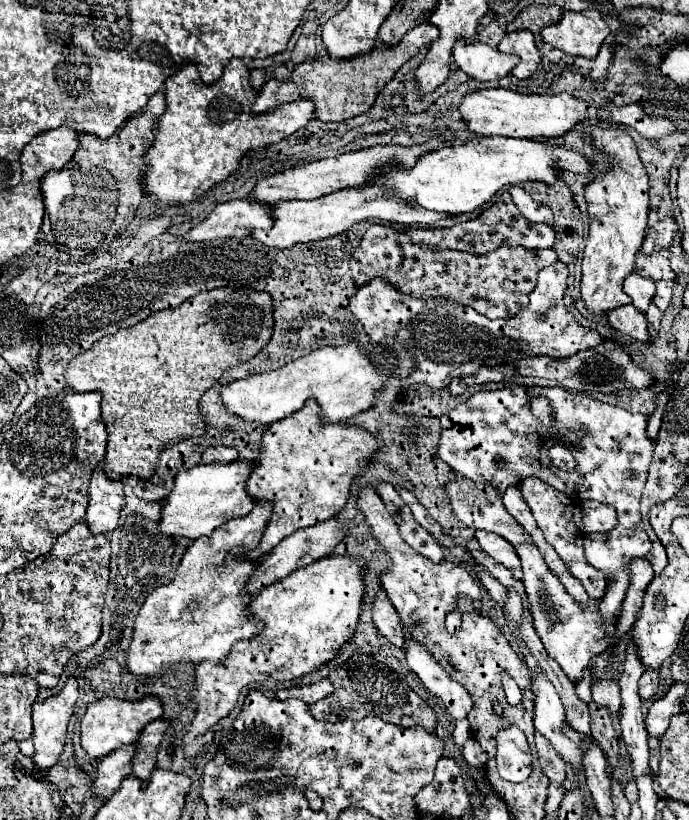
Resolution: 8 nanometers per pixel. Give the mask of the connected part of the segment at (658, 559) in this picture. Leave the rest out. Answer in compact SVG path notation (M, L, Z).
M652 533L652 535L648 535L648 537L654 537L654 539L650 539L650 541L652 541L652 549L650 549L650 553L646 555L646 559L650 561L650 565L652 565L652 569L654 569L654 575L658 577L668 564L668 557L666 551L664 551L664 545L662 545L660 539L656 537L656 533Z

